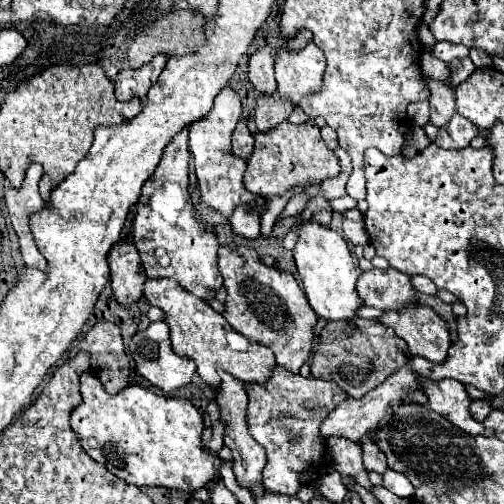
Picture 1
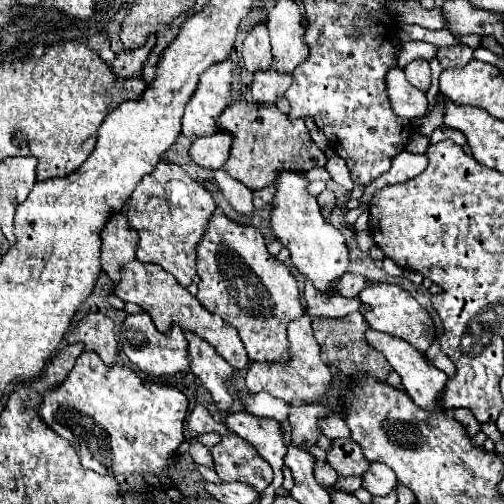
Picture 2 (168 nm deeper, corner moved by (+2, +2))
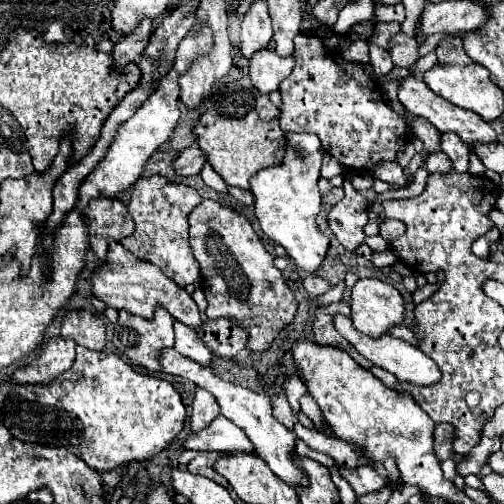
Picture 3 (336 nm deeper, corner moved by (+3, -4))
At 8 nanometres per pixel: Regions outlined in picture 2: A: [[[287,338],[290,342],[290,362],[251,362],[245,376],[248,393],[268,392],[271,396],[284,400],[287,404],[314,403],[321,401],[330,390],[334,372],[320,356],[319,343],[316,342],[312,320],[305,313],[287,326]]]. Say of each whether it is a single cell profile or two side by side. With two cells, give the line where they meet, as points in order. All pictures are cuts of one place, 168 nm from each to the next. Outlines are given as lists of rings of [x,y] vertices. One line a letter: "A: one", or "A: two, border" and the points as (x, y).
A: one

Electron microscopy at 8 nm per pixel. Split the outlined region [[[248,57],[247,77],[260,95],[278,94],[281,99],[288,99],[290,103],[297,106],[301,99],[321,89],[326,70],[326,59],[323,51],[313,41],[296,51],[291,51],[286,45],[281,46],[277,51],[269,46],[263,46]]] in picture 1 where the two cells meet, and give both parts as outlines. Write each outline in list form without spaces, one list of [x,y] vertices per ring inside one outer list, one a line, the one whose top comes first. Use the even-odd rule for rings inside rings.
[[[313,41],[296,51],[283,45],[274,51],[274,58],[277,94],[281,99],[288,99],[297,106],[301,99],[320,91],[326,59]]]
[[[263,46],[248,55],[247,77],[260,95],[276,95],[277,82],[274,76],[274,50]]]

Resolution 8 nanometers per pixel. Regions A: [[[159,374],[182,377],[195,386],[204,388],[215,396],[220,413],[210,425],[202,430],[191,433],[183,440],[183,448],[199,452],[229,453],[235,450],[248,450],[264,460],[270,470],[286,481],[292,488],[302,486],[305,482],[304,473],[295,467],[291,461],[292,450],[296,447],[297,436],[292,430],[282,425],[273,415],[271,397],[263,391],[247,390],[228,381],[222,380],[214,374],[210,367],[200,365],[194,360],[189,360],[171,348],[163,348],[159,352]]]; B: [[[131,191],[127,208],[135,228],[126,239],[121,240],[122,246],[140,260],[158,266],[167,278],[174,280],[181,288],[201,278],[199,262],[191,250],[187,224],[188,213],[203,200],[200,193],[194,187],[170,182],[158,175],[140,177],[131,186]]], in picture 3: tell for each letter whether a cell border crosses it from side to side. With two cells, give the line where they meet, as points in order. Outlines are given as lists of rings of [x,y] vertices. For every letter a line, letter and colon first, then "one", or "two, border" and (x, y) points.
A: two, border (220, 415), (226, 417), (243, 432), (253, 445), (255, 452)
B: one

